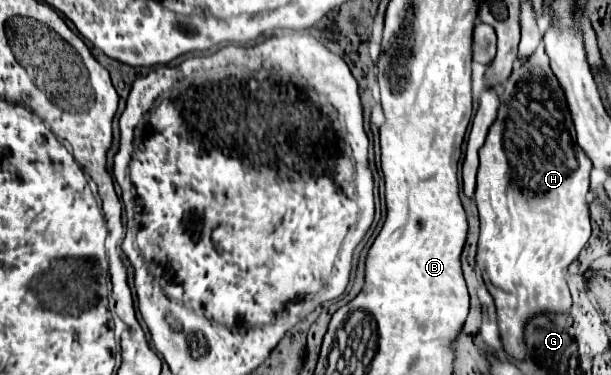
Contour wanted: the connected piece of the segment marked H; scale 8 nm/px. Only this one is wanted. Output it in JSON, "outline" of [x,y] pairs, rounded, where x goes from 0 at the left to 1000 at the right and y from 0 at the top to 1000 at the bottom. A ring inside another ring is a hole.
{"outline":[[[884,125],[867,152],[861,152],[858,163],[845,157],[845,179],[841,179],[838,200],[828,211],[825,243],[818,253],[818,291],[815,291],[812,323],[799,344],[795,381],[786,397],[786,445],[782,445],[782,472],[779,472],[782,488],[779,488],[779,520],[776,520],[779,547],[782,547],[782,568],[786,568],[786,643],[782,643],[779,701],[789,717],[789,744],[792,744],[795,765],[799,765],[799,776],[809,792],[809,808],[812,808],[812,856],[815,856],[815,872],[818,872],[822,920],[841,957],[864,952],[864,936],[858,931],[858,915],[854,915],[854,888],[858,888],[858,867],[864,856],[864,840],[877,840],[881,829],[930,829],[933,813],[936,813],[933,776],[930,776],[930,760],[926,760],[926,717],[946,685],[946,675],[953,669],[953,659],[959,653],[959,643],[966,632],[966,563],[962,563],[966,451],[969,451],[969,429],[962,424],[956,397],[943,381],[943,349],[939,349],[939,328],[936,328],[930,280],[926,280],[923,237],[917,232],[910,200],[900,184],[900,163],[897,163],[894,136]]]}

